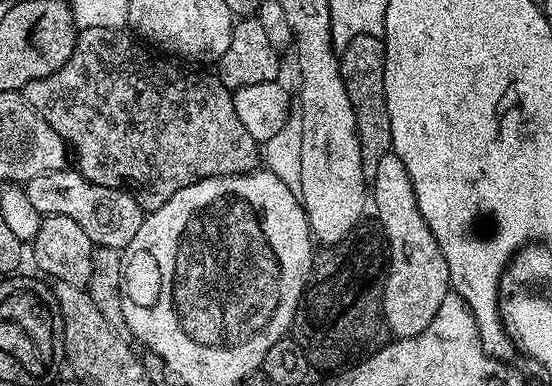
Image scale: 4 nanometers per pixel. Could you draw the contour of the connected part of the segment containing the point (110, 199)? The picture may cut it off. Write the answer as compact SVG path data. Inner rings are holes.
M77 171L73 176L77 178L77 182L49 182L49 178L53 178L53 172L40 175L41 182L35 179L35 182L26 183L31 187L31 190L25 190L27 194L31 194L29 201L55 200L55 210L59 210L59 215L75 220L83 232L87 233L94 247L115 247L124 250L142 227L145 211L125 190L95 185Z

